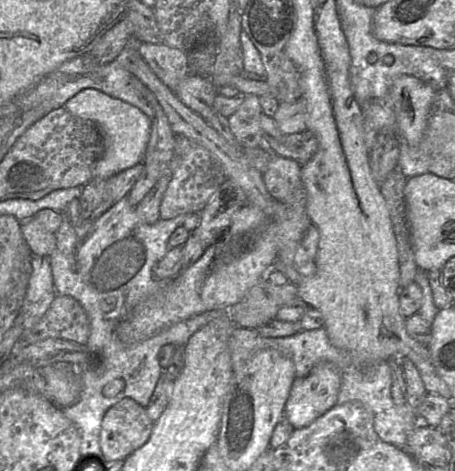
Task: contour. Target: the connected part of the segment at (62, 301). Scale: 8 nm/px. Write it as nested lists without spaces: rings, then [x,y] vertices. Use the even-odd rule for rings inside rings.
[[[57,294],[40,321],[22,333],[20,343],[54,338],[86,344],[89,335],[89,318],[82,305],[73,297]]]

